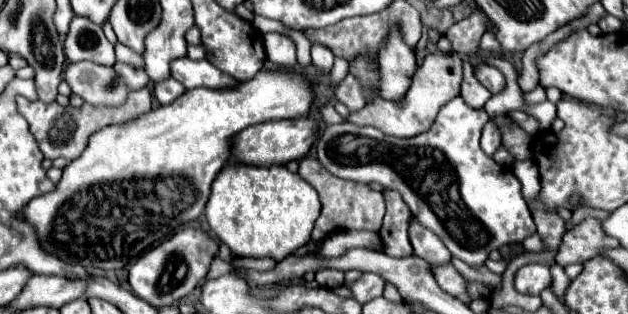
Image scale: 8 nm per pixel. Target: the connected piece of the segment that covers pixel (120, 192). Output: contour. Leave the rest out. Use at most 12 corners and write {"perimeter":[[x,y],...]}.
{"perimeter":[[259,71],[93,133],[17,219],[123,269],[203,213],[249,125],[307,115]]}

